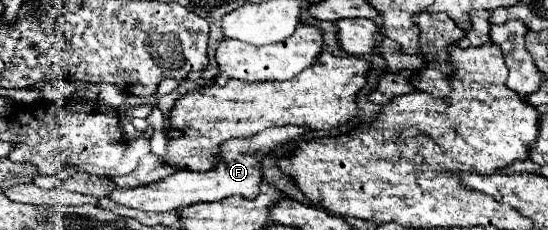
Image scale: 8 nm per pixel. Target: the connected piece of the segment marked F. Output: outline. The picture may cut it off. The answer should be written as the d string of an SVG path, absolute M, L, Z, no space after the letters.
M265 130L263 134L251 136L251 138L233 138L221 144L221 158L217 162L215 168L207 170L207 172L175 172L171 176L167 176L165 180L159 182L151 182L147 186L139 186L139 188L115 188L113 192L109 192L109 198L117 204L141 210L141 212L169 212L169 210L177 210L183 206L191 206L197 202L215 202L215 200L223 200L229 196L243 196L253 200L259 194L259 184L261 184L261 170L259 170L259 160L269 152L277 148L277 140L273 140L269 136L269 130Z

